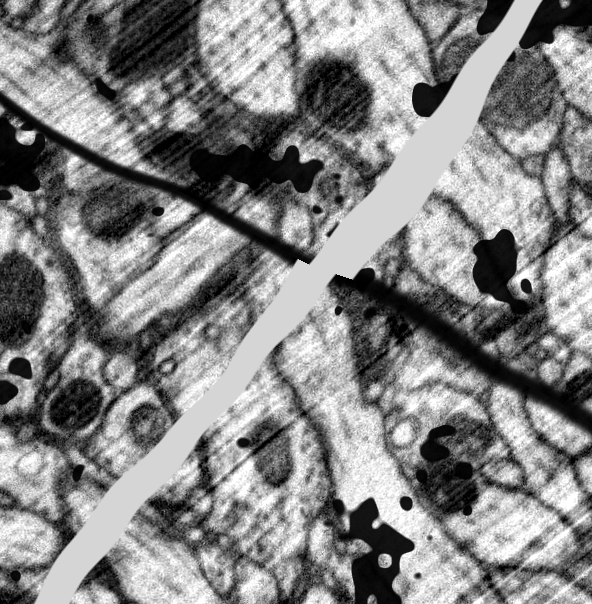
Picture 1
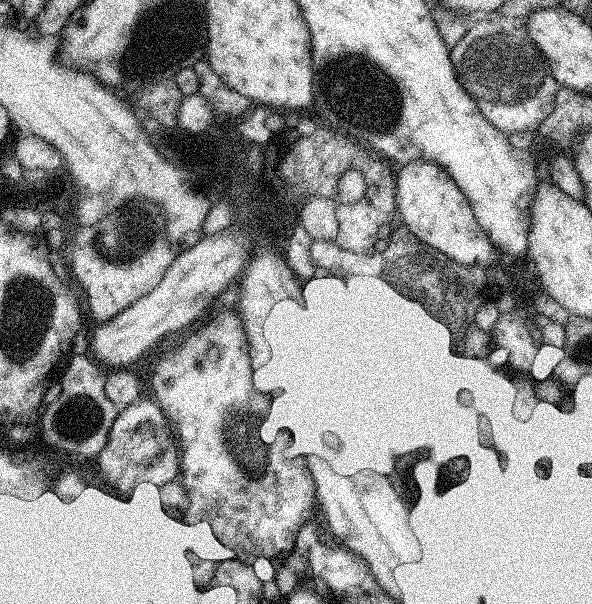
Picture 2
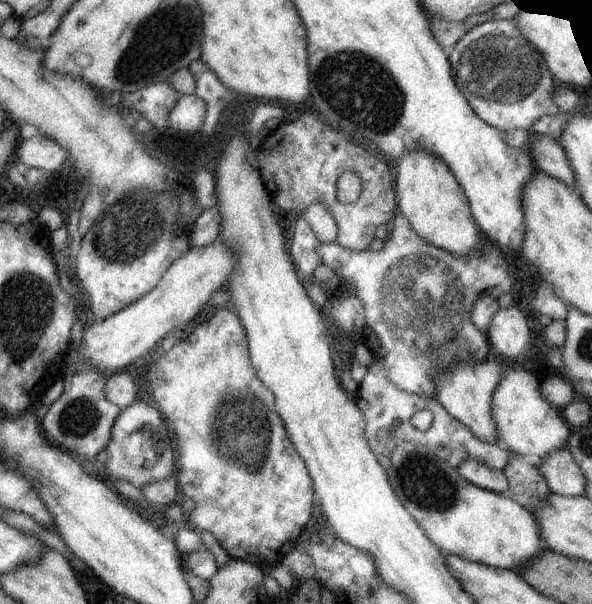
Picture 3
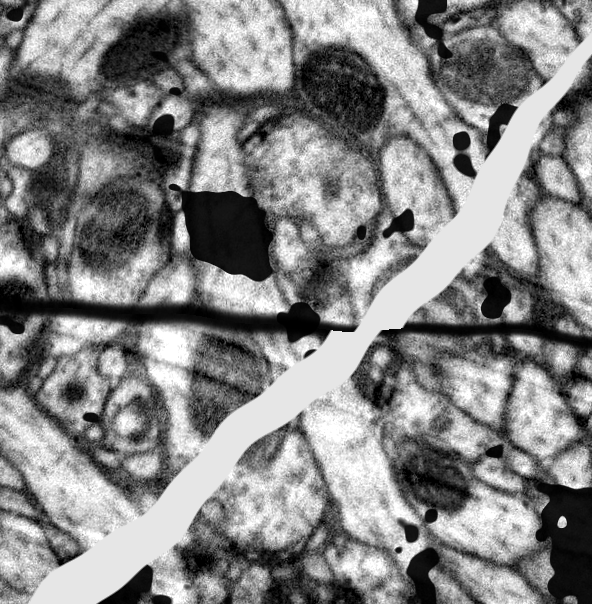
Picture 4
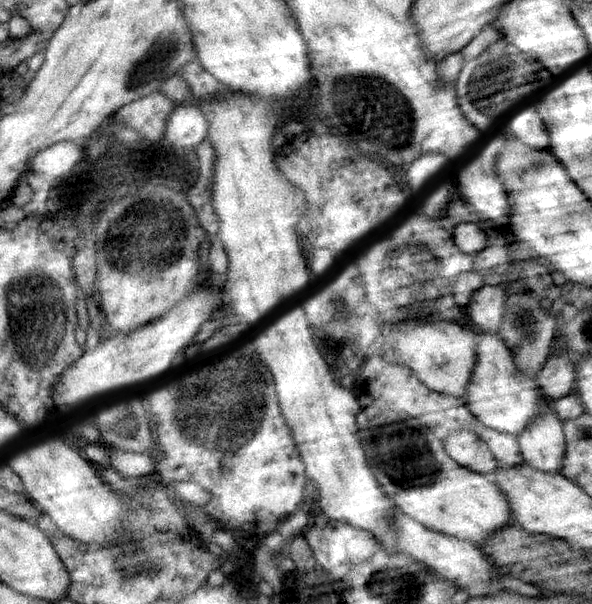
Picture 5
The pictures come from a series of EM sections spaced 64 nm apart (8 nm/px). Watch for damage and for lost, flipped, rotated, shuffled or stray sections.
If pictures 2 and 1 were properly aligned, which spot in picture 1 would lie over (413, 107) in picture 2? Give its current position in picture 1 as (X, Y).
(387, 105)

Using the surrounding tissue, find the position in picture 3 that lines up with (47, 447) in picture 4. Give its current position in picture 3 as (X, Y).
(58, 472)

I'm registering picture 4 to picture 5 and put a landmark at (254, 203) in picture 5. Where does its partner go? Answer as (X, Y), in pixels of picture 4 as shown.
(221, 180)

